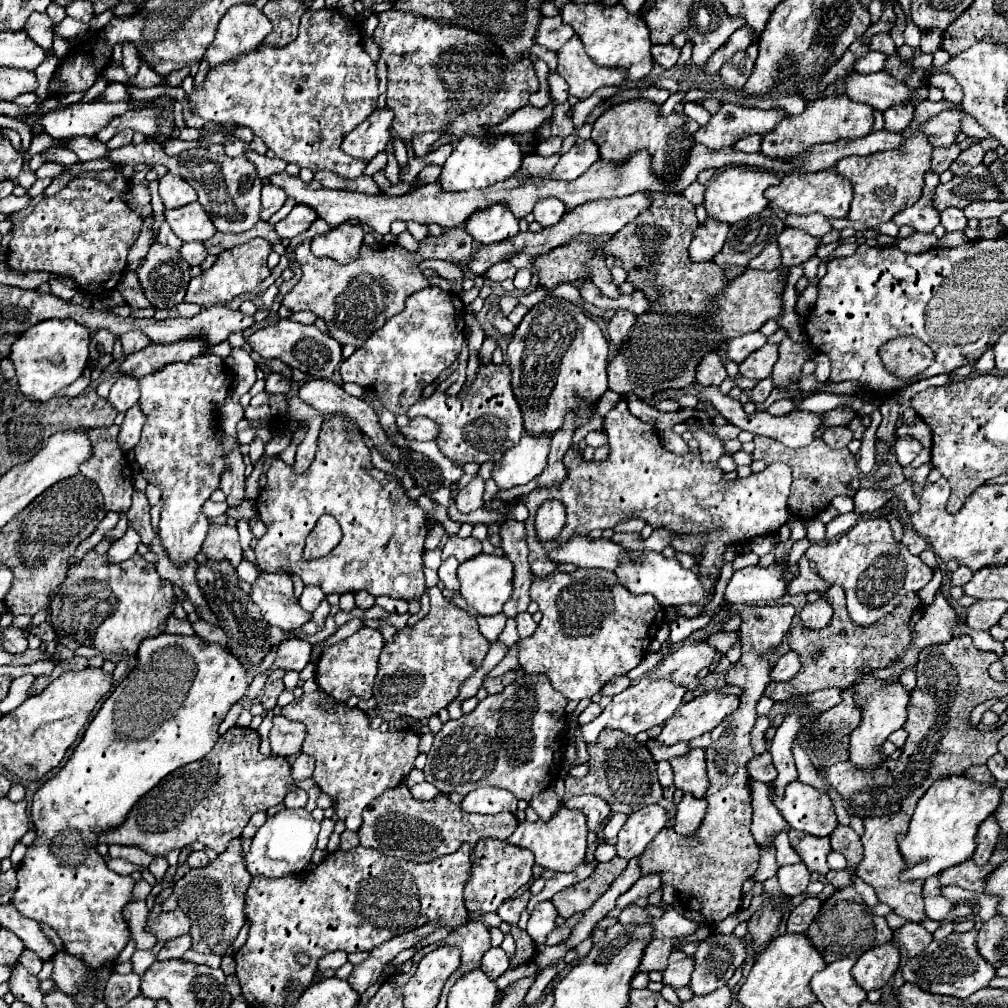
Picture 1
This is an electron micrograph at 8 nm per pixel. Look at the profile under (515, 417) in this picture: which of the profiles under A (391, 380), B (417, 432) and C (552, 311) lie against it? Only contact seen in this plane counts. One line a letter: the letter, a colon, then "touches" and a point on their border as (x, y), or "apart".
A: touches (413, 404)
B: touches (433, 421)
C: touches (515, 395)

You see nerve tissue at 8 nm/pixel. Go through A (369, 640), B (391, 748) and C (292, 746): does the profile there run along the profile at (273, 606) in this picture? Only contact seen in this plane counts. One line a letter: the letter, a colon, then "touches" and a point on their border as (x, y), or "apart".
A: apart
B: apart
C: apart

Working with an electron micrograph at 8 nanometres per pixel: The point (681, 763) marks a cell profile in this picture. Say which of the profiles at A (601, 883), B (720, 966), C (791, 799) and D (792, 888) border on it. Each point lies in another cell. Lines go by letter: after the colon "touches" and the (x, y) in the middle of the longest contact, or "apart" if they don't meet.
A: apart
B: apart
C: apart
D: apart

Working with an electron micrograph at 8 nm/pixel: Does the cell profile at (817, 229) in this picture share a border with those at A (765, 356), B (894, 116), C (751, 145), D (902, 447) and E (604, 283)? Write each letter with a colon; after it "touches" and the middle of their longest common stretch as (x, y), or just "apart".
A: apart
B: apart
C: apart
D: apart
E: apart

